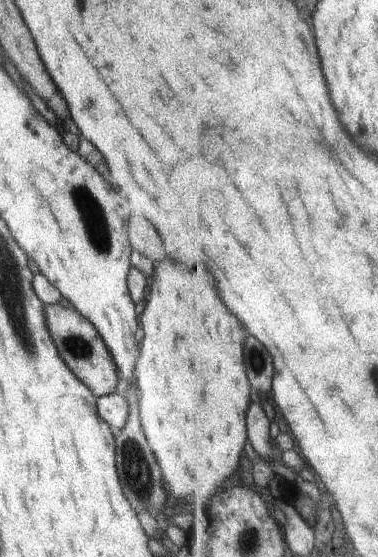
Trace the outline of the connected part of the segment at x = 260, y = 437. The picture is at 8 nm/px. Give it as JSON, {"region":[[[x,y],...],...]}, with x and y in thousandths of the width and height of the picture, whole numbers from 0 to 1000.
{"region":[[[667,724],[664,729],[661,747],[656,747],[659,790],[680,815],[717,833],[730,788],[714,779],[720,759],[688,725]]]}

